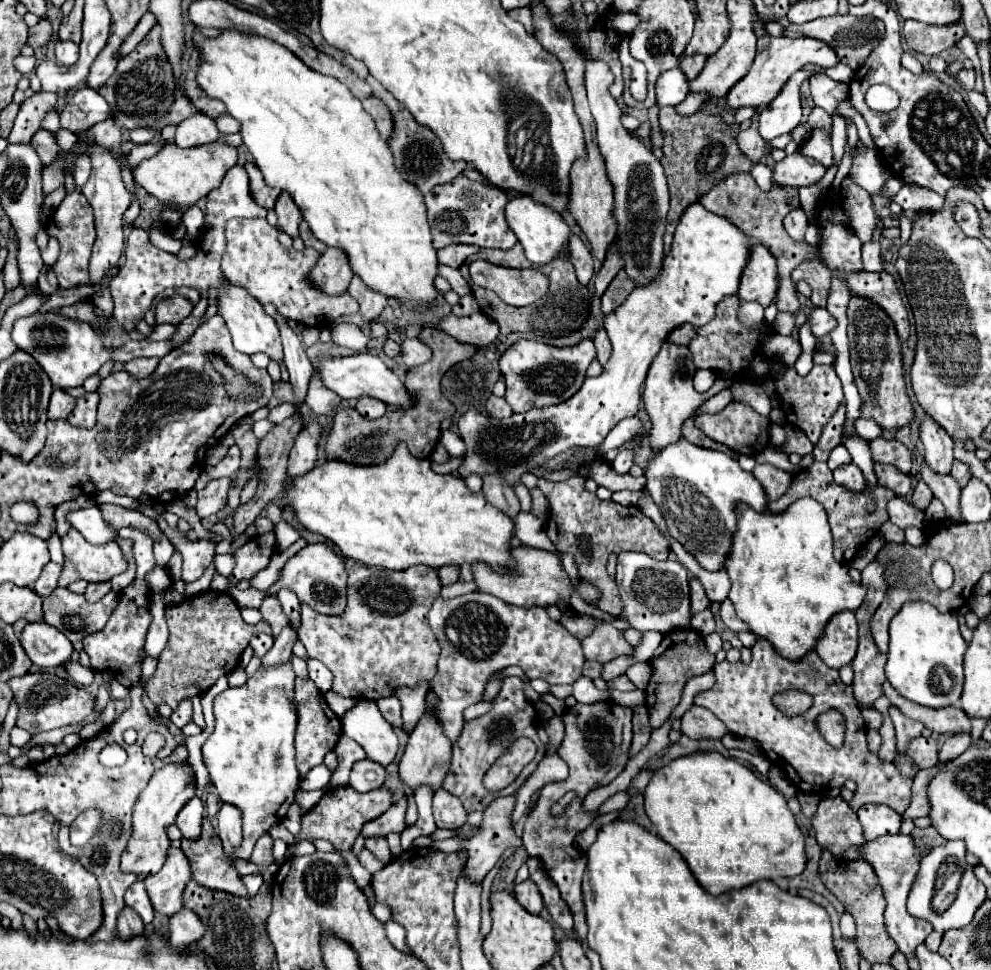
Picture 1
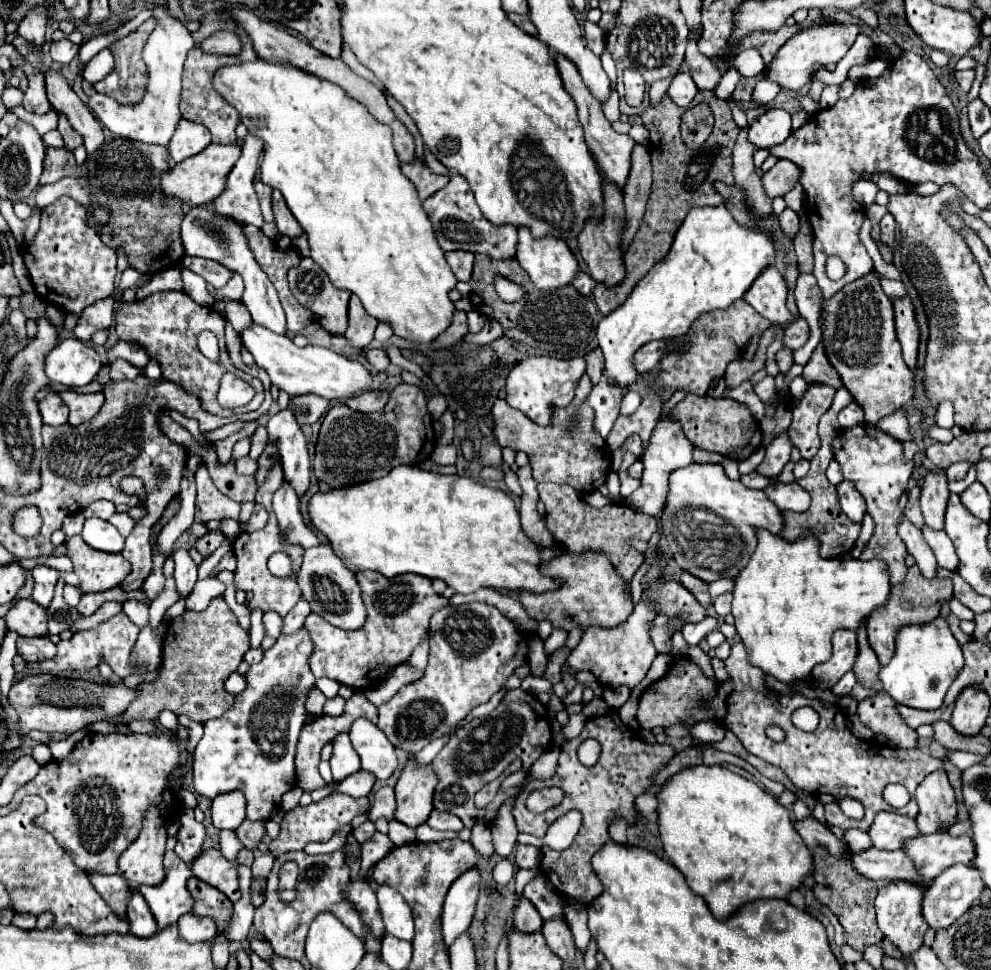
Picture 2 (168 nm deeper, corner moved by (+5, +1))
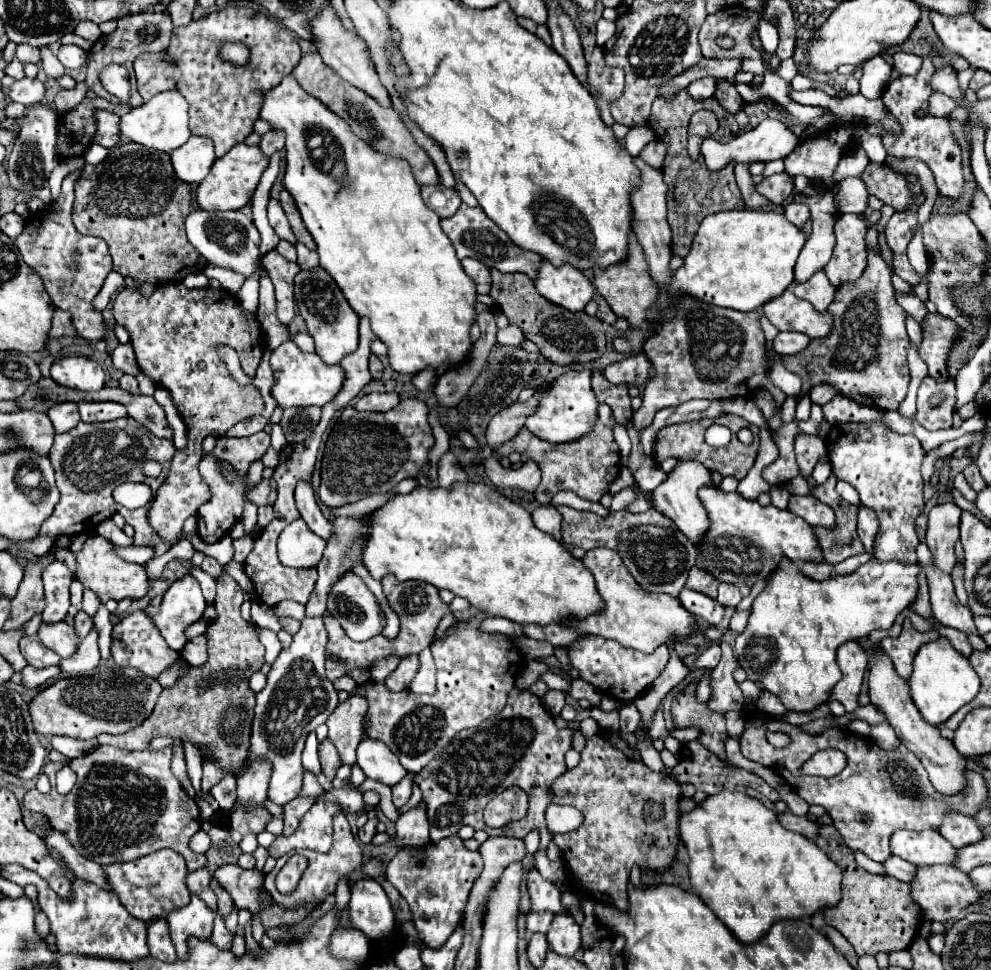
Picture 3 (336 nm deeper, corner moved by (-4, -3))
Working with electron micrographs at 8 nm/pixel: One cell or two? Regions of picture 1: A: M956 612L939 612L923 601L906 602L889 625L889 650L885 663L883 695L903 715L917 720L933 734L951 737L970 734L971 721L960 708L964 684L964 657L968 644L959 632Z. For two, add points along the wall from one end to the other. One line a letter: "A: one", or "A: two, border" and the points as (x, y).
A: two, border (887, 680), (896, 691), (912, 702), (935, 708), (948, 705), (959, 707)

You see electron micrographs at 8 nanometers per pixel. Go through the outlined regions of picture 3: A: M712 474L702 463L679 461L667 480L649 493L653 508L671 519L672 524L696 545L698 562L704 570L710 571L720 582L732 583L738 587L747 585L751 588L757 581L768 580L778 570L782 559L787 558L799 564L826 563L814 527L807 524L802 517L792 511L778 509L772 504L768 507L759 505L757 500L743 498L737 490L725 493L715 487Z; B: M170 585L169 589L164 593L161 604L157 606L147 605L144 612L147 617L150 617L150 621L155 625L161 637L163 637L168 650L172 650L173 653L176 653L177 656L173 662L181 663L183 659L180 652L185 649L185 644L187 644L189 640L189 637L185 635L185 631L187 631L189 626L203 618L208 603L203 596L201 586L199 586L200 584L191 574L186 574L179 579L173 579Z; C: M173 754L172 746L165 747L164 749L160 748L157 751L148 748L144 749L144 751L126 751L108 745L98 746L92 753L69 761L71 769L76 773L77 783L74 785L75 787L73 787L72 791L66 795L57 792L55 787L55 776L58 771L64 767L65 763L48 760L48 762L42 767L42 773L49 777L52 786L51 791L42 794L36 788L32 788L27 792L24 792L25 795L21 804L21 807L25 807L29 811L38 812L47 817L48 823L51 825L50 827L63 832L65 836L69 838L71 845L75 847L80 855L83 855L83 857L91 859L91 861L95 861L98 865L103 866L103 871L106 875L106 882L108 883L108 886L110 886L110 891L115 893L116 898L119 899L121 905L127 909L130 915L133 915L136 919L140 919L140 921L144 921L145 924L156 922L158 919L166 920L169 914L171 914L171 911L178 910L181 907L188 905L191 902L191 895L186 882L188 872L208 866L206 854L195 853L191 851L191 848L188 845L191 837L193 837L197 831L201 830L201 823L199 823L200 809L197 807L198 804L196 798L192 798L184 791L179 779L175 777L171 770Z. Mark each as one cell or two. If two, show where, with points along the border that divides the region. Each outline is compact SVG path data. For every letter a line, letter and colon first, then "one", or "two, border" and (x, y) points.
A: two, border (714, 486), (705, 486), (697, 493), (710, 523), (697, 546)
B: one
C: two, border (103, 866), (112, 862), (134, 860), (167, 847), (184, 859), (188, 871)

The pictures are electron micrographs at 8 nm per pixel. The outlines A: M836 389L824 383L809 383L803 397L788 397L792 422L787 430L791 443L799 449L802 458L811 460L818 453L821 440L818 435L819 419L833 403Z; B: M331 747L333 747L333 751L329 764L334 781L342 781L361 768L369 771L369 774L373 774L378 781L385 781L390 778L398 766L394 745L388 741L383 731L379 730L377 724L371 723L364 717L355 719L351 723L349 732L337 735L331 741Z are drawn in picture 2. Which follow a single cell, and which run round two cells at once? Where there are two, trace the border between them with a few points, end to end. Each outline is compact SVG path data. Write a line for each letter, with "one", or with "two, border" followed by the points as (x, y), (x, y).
A: one
B: two, border (349, 732), (348, 738), (358, 755), (361, 767)

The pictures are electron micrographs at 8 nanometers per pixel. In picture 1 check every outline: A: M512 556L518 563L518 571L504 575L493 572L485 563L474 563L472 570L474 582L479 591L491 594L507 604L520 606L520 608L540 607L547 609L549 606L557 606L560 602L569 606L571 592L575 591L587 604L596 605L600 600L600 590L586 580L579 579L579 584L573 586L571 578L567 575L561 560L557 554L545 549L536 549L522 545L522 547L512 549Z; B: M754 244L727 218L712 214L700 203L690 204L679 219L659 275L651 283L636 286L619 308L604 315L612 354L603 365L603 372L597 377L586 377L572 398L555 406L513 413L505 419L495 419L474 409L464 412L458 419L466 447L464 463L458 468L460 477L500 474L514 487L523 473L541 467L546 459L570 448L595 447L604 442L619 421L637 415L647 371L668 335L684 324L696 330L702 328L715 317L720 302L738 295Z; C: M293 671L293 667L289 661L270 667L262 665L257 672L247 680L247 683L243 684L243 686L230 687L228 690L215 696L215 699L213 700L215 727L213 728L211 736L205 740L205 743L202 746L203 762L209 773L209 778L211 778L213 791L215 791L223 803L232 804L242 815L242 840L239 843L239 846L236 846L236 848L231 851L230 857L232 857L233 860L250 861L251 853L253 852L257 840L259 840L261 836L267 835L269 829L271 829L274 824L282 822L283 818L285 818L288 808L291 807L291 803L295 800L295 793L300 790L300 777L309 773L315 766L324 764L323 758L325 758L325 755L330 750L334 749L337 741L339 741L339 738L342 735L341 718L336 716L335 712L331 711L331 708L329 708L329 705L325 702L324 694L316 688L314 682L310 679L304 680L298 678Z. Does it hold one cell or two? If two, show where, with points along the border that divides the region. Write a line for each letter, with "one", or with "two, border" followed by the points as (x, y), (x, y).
A: one
B: one
C: two, border (296, 677), (294, 680), (293, 699), (297, 723), (293, 746), (296, 770), (301, 775)

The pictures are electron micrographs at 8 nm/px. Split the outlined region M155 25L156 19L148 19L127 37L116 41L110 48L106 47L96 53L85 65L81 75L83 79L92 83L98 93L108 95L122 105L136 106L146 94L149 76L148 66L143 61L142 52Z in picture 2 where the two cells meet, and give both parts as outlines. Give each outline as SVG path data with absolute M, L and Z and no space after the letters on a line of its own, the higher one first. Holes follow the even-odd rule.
M148 19L136 29L136 31L130 33L127 37L123 37L113 43L110 46L112 54L114 55L114 70L108 74L105 79L93 83L95 91L108 95L116 102L126 106L136 106L140 103L140 100L146 94L146 88L148 85L148 66L143 61L142 52L143 47L148 42L148 37L152 34L152 30L155 28L156 19Z
M106 47L106 49L102 49L102 51L96 53L96 55L88 61L81 76L89 83L97 83L97 81L105 79L105 77L114 70L114 65L112 50Z

